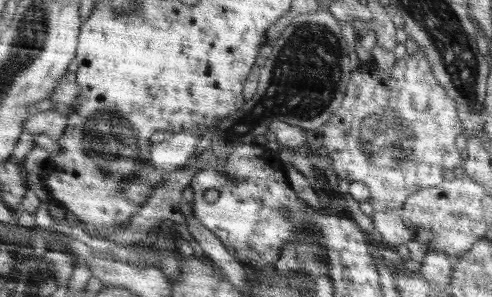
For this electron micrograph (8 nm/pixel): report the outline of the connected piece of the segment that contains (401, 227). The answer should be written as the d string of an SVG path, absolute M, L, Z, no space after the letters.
M396 210L394 212L374 211L372 218L378 242L394 248L399 244L407 245L411 241L411 232L401 221L402 217L399 214L400 210L398 212Z

